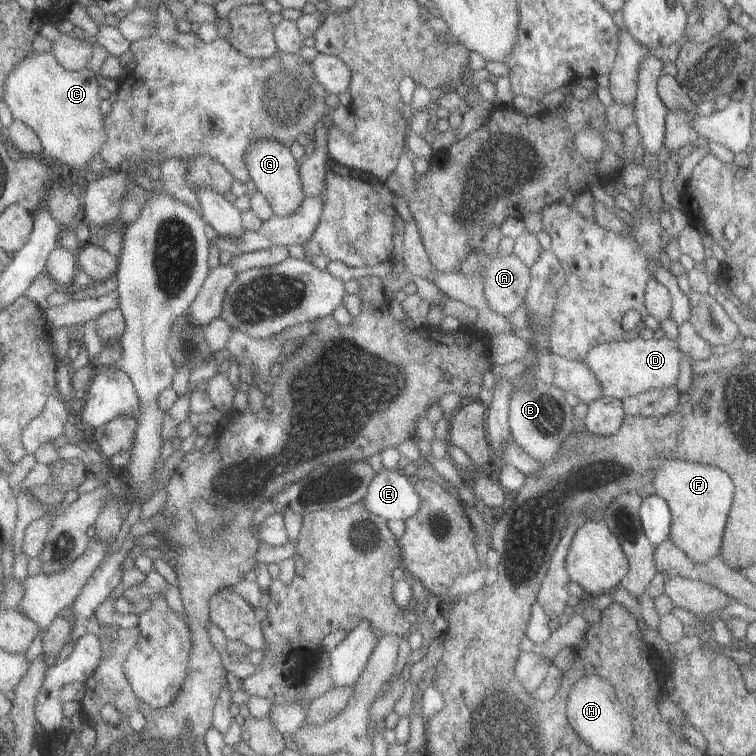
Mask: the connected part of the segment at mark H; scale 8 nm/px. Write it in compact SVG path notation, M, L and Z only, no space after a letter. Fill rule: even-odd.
M583 675L569 689L565 714L575 734L596 753L617 754L633 736L630 714L609 682L597 675Z

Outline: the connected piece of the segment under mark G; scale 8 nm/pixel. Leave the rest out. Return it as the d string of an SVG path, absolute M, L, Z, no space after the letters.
M253 140L247 148L247 152L243 155L245 168L248 172L249 179L254 184L254 190L259 191L268 202L272 210L272 214L278 217L289 216L305 198L298 178L298 163L293 159L289 147L280 142L273 142L272 140Z

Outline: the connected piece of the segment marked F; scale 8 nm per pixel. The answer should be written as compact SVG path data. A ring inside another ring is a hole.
M662 459L656 461L653 469L653 480L651 480L654 494L665 501L670 514L670 525L668 539L677 547L689 560L695 564L705 564L709 558L719 557L721 548L721 536L725 528L727 513L731 506L733 486L727 474L722 470L717 470L711 465L702 465L691 461L675 459Z

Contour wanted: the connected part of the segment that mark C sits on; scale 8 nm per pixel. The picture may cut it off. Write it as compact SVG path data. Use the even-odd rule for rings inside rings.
M32 50L3 80L1 100L13 119L33 130L41 145L42 158L59 160L67 166L84 170L87 168L85 164L101 150L105 142L104 116L99 112L101 100L97 96L99 86L94 74L86 67L78 71L65 70L50 52Z

